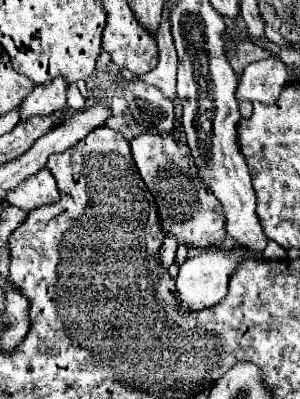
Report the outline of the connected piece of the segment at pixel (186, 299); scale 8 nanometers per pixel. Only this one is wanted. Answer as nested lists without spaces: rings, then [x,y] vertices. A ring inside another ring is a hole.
[[[234,247],[230,251],[226,249],[212,249],[206,253],[200,253],[192,259],[186,259],[180,267],[180,273],[176,277],[176,287],[180,291],[180,303],[184,309],[204,309],[204,307],[212,307],[218,301],[222,301],[228,293],[228,281],[230,275],[236,273],[236,269],[246,261],[246,259],[256,259],[260,261],[262,255],[246,249],[246,247]]]

